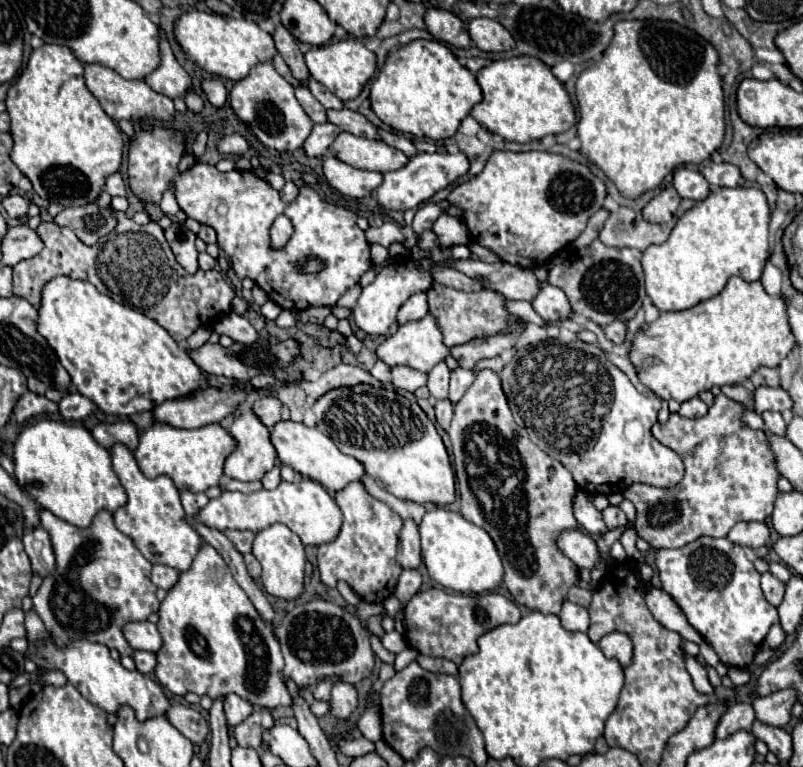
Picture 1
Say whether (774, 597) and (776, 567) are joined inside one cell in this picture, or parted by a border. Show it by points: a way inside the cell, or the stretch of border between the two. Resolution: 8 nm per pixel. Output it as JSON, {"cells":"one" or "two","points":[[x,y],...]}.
{"cells":"two","points":[[769,571],[775,578],[778,578],[786,585]]}

